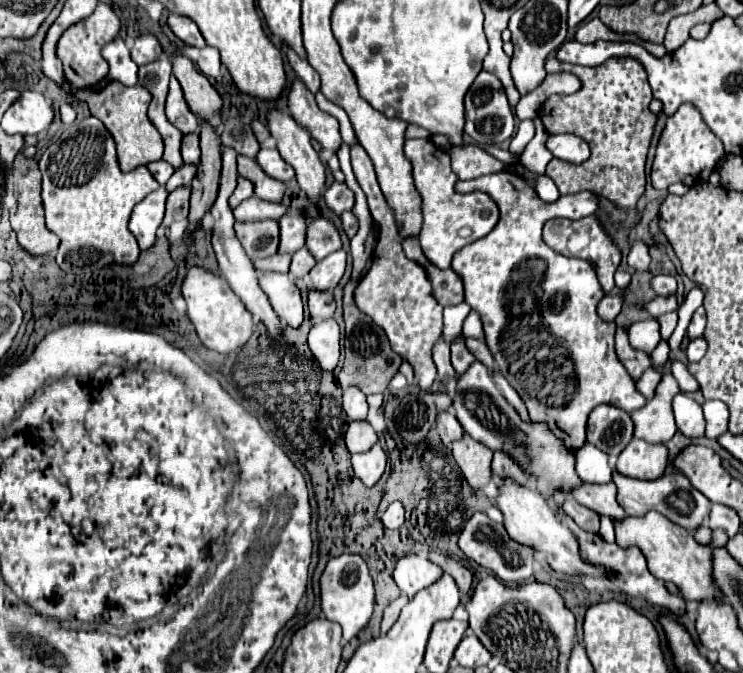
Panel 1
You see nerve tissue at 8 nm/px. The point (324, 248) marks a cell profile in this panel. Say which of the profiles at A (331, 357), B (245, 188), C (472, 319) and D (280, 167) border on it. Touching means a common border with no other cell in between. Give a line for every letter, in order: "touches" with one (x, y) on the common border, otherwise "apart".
A: apart
B: apart
C: apart
D: apart

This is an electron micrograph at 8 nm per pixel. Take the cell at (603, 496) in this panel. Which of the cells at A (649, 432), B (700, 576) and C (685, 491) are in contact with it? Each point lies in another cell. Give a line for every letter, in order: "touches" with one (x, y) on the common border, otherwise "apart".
A: apart
B: touches (619, 519)
C: touches (617, 500)

